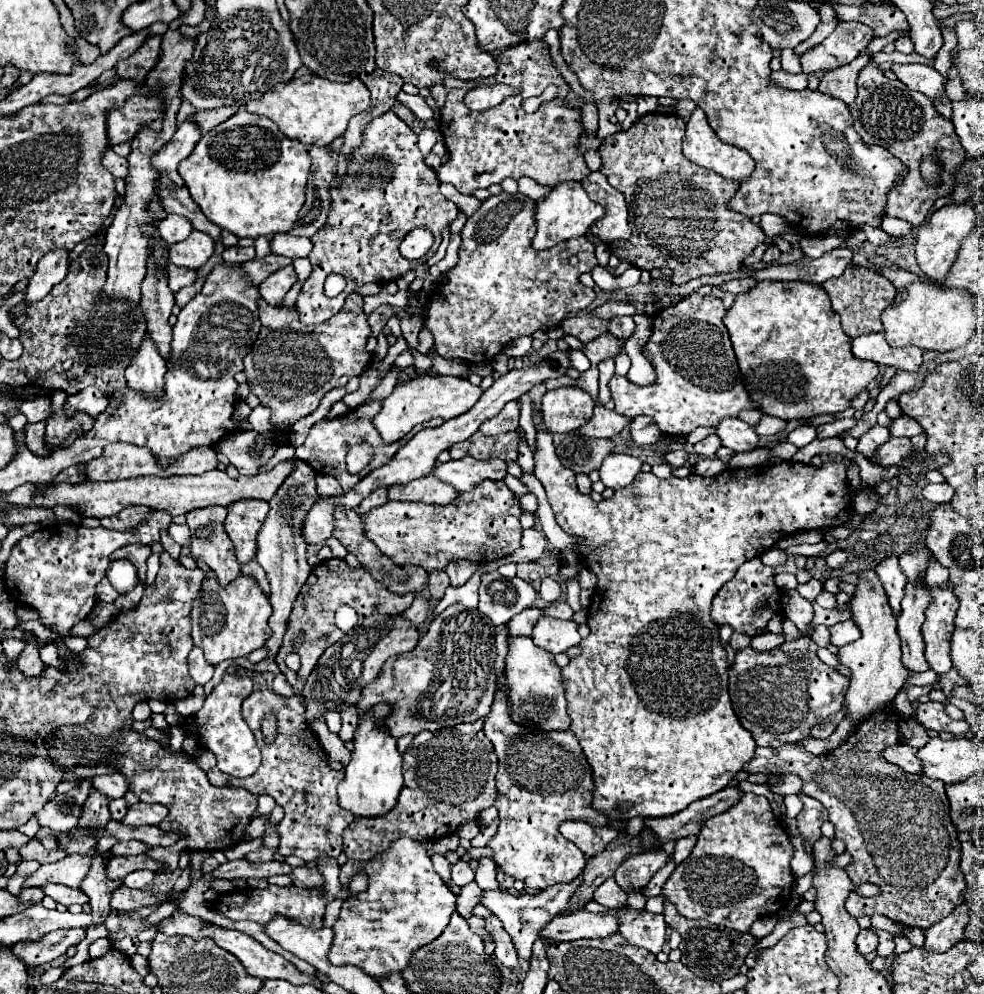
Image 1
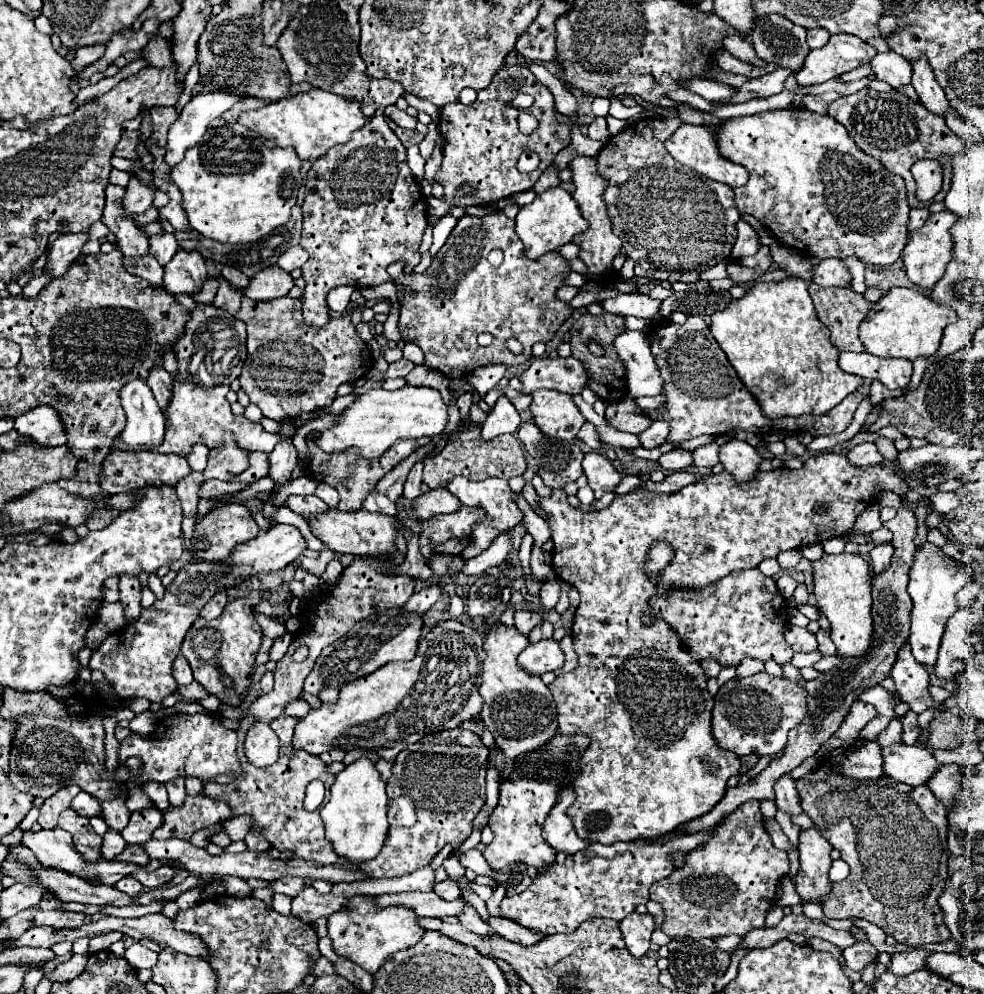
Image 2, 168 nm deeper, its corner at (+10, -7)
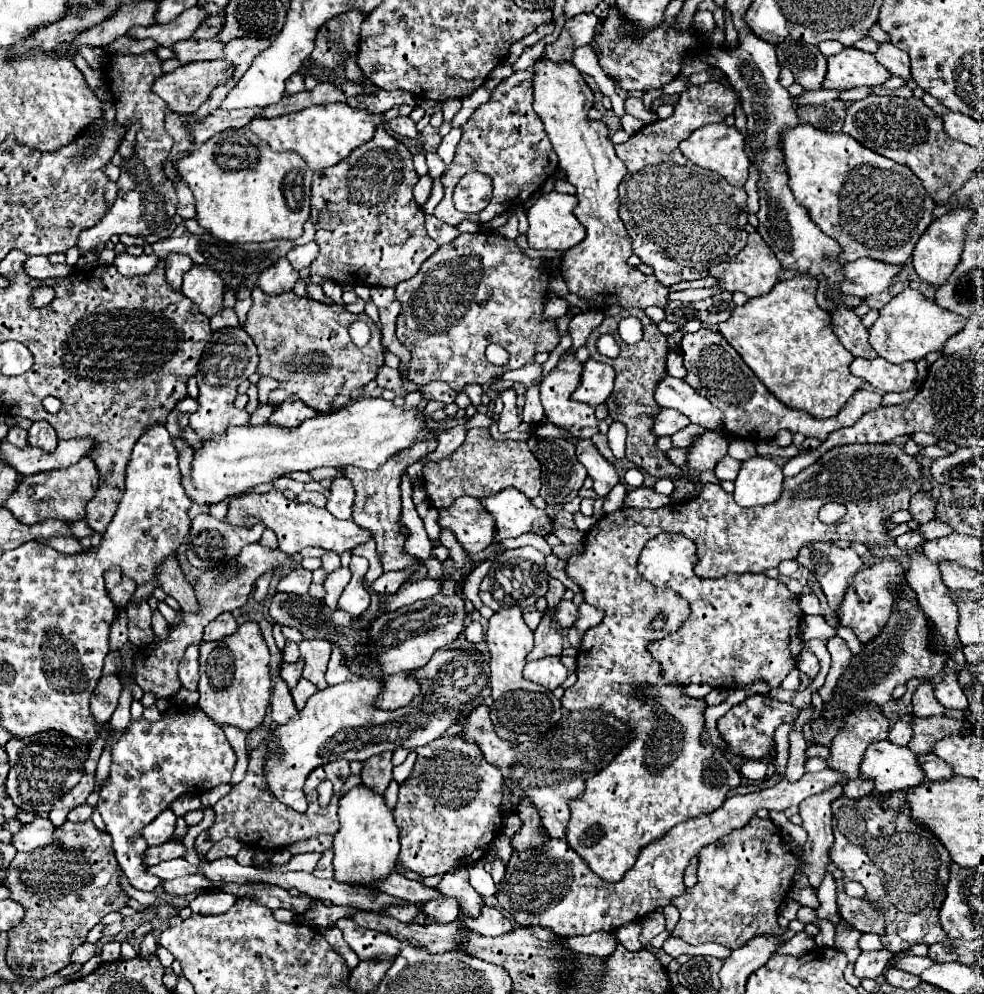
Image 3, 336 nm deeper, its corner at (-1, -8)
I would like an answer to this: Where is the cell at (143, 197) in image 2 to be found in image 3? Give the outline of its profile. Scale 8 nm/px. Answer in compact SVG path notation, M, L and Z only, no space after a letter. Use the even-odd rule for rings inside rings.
M118 52L106 58L104 70L106 70L104 82L114 98L118 122L121 125L140 122L142 128L136 134L134 154L126 158L120 166L120 178L116 182L118 196L116 196L114 206L96 226L84 230L84 234L80 234L78 238L78 248L82 254L94 250L98 244L106 244L112 236L130 234L138 238L138 236L160 234L172 222L176 214L176 204L178 204L174 182L164 174L164 162L172 148L172 138L164 130L168 104L152 92L154 80L164 74L162 60L156 56L156 52L144 52L140 56Z

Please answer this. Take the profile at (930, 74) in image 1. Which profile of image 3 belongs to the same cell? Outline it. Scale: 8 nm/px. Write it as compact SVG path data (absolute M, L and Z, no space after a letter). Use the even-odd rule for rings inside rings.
M882 42L880 48L878 48L878 52L876 52L874 56L876 56L876 60L878 60L882 66L886 66L894 76L900 76L900 78L904 78L904 80L910 78L910 58L908 58L908 54L906 54L904 50L896 48L896 46L890 44L890 42Z

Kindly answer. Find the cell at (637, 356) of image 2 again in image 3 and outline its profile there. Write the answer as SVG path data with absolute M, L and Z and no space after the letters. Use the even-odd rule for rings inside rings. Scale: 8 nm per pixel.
M666 376L658 384L658 388L654 392L654 398L662 408L680 410L684 416L690 418L692 424L700 424L708 430L718 430L720 428L722 412L716 406L712 406L706 398L696 394L696 390L684 380Z

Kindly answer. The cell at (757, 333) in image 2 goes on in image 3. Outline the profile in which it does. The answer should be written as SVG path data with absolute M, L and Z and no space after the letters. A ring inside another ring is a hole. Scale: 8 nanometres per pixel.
M796 274L790 280L780 280L770 294L750 298L744 306L736 306L732 316L718 324L718 332L728 340L728 344L742 356L742 360L752 368L760 382L786 406L804 410L814 418L836 416L848 398L862 388L864 380L850 374L848 366L854 356L840 344L830 326L830 314L820 310L816 304L818 282L812 276Z

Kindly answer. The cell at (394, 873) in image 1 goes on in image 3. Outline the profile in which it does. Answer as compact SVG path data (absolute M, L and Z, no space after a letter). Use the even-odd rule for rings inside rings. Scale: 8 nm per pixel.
M348 918L338 920L336 926L342 930L344 940L350 944L350 948L358 954L360 960L364 960L364 958L394 958L406 946L406 942L400 942L388 934L360 928L358 924L354 924Z

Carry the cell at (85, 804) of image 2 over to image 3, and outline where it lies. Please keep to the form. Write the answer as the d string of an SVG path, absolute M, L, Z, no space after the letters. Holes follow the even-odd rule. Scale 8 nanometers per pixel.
M82 804L82 806L78 806L78 808L74 808L74 810L68 812L68 820L70 822L86 822L86 820L90 820L92 810L94 808L90 808L88 804Z

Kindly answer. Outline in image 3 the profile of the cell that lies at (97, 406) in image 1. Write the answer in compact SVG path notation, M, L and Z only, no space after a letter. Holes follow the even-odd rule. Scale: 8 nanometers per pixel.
M34 422L32 428L28 430L28 444L52 452L58 446L58 436L48 422Z

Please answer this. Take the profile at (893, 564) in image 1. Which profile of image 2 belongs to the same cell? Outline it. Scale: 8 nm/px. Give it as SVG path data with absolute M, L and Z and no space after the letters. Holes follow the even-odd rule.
M881 543L881 545L873 547L873 551L871 551L869 555L871 555L871 565L873 565L873 571L875 571L875 575L879 575L879 573L883 573L883 571L891 565L893 545L891 545L891 543Z

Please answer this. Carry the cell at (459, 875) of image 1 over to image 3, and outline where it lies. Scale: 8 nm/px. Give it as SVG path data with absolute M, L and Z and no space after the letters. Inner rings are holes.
M440 896L438 900L432 900L428 904L424 904L422 912L432 918L436 924L448 924L448 922L454 922L456 916L458 916L458 902L454 898L448 898L448 896Z

